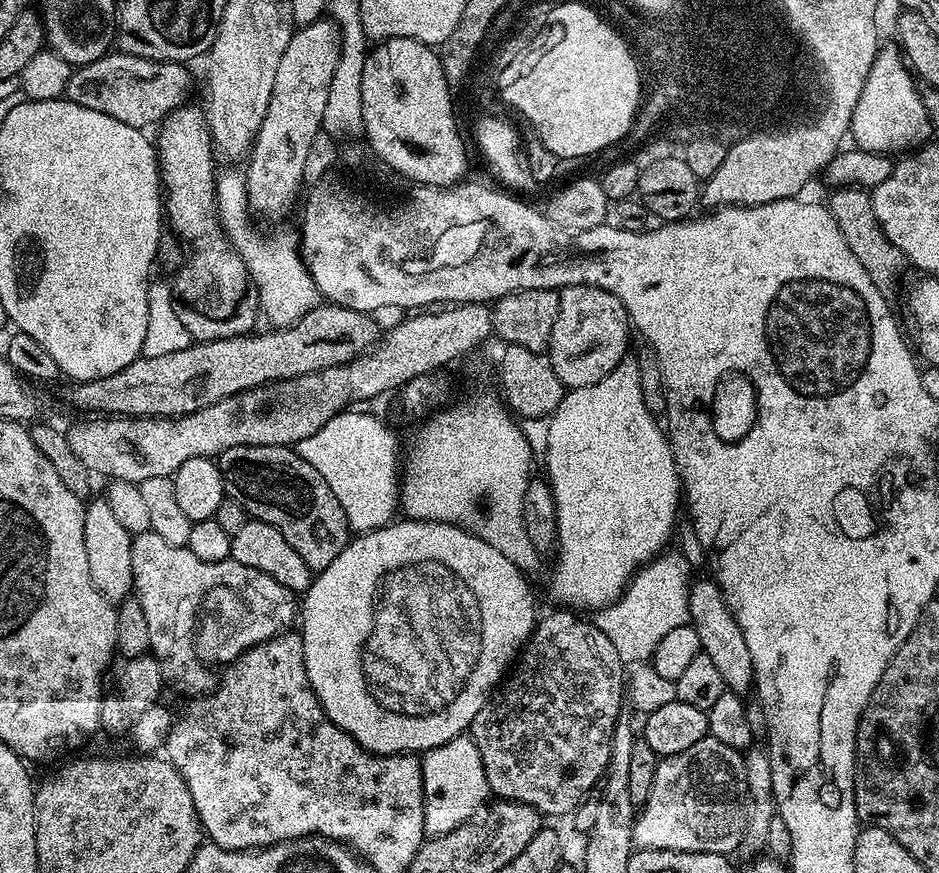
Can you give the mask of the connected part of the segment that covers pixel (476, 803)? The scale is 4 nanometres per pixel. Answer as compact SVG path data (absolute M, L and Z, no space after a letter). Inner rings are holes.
M471 735L455 736L450 742L423 753L424 765L424 831L429 837L444 836L460 824L471 821L480 807L485 807L484 799L489 799L490 789L486 782L484 763L478 754L478 746Z

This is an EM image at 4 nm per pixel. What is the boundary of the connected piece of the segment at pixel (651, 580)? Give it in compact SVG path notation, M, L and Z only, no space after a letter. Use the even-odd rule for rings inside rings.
M665 551L645 564L632 577L620 599L595 613L594 623L598 630L602 630L606 638L614 642L614 650L618 650L618 658L626 666L651 661L658 642L662 642L670 630L678 630L678 626L689 623L694 573L683 554L672 551Z

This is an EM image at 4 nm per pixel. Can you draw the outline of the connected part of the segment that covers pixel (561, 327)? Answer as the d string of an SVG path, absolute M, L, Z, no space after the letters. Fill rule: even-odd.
M571 284L568 288L559 289L560 301L558 302L558 319L554 322L554 334L548 343L547 357L552 361L554 374L564 383L565 389L590 386L610 370L618 366L629 355L628 332L630 333L630 321L628 312L622 306L622 302L614 294L602 290L598 286L589 284Z

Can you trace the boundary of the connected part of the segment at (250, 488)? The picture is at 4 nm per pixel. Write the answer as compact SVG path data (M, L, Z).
M243 444L221 452L218 463L224 479L225 497L243 506L251 519L274 526L274 530L278 530L282 538L286 538L286 542L290 542L290 546L294 546L294 550L302 554L302 562L306 562L306 566L310 566L313 570L328 568L330 562L334 562L334 558L342 554L350 539L348 519L342 510L342 502L338 502L338 498L334 498L334 490L326 486L326 478L322 478L322 474L318 474L318 470L314 470L314 466L310 466L310 462L303 460L291 447L283 444L274 446Z

